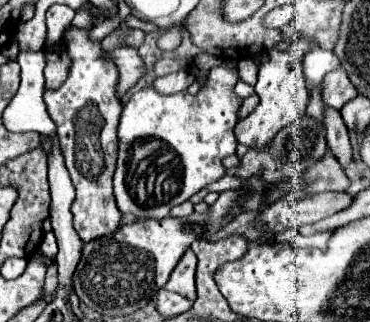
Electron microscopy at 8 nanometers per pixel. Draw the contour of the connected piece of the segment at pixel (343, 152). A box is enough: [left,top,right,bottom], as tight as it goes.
[324,106,352,166]

